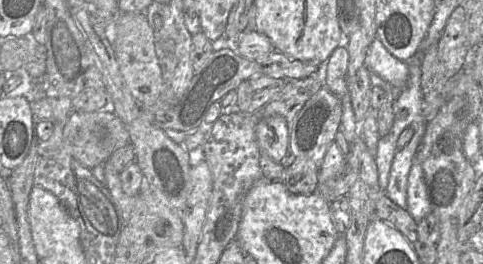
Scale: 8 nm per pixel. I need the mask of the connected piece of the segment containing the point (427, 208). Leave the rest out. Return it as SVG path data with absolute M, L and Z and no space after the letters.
M414 158L408 176L407 186L407 212L416 223L431 213L431 206L428 200L424 182L423 169L419 161Z

